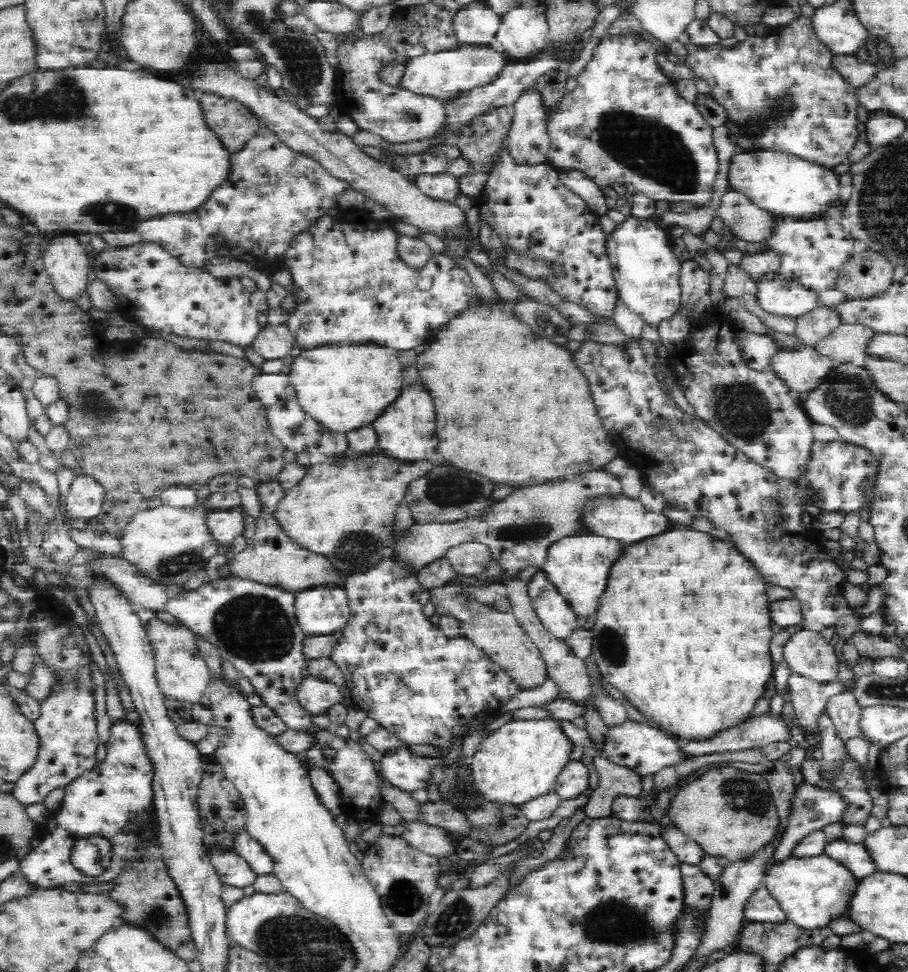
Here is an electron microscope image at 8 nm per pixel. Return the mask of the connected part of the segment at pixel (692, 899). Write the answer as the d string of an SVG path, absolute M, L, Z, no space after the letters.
M681 864L685 892L685 909L695 920L695 930L700 939L706 933L710 907L714 896L714 881L708 878L699 866Z

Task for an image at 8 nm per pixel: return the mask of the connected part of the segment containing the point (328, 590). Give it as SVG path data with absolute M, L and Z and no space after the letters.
M326 583L295 593L295 615L305 636L332 635L350 620L351 608L342 586Z

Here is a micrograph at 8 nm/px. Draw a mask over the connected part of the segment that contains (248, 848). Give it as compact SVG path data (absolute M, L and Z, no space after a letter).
M242 831L235 838L234 851L242 856L249 867L257 875L267 875L274 870L274 859L264 850L264 847L249 835L248 831Z

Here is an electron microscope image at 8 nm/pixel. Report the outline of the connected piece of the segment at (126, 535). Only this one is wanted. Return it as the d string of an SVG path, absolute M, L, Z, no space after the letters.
M159 504L158 507L136 512L118 536L118 557L154 584L180 587L217 553L219 544L210 538L202 521L206 512L198 505L180 509Z

